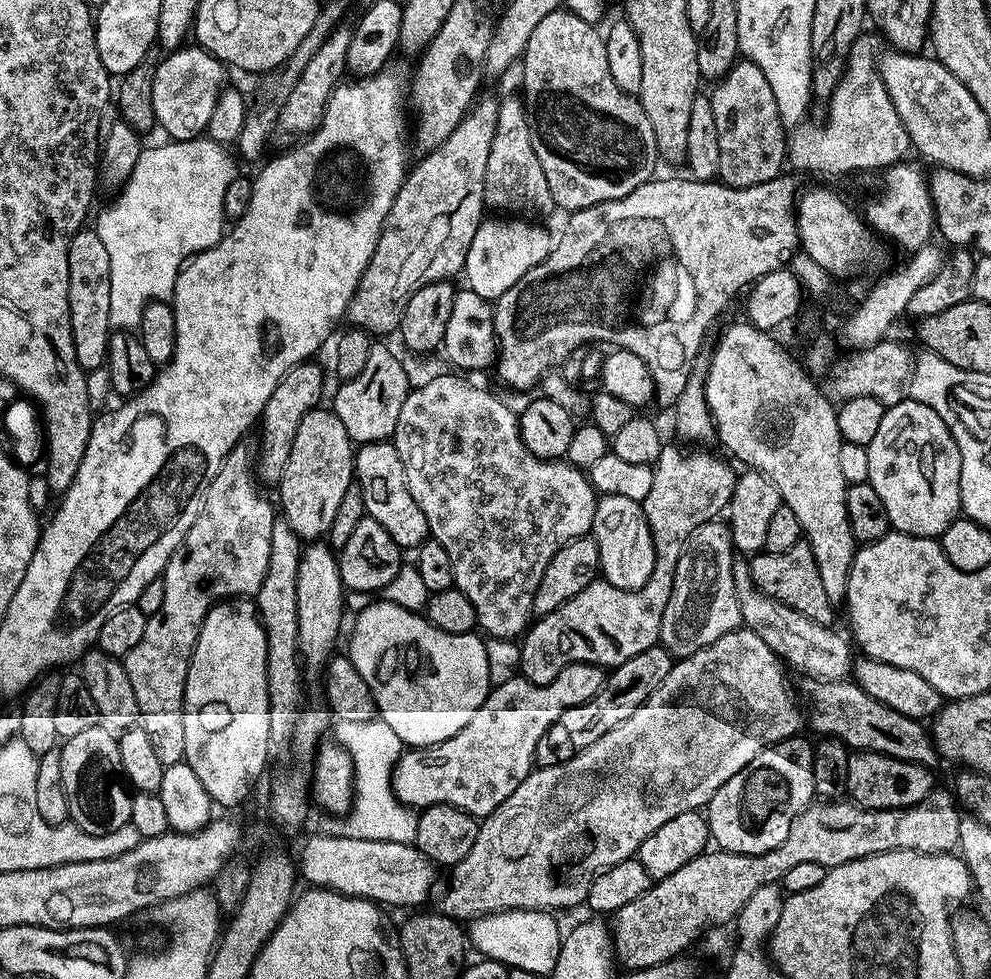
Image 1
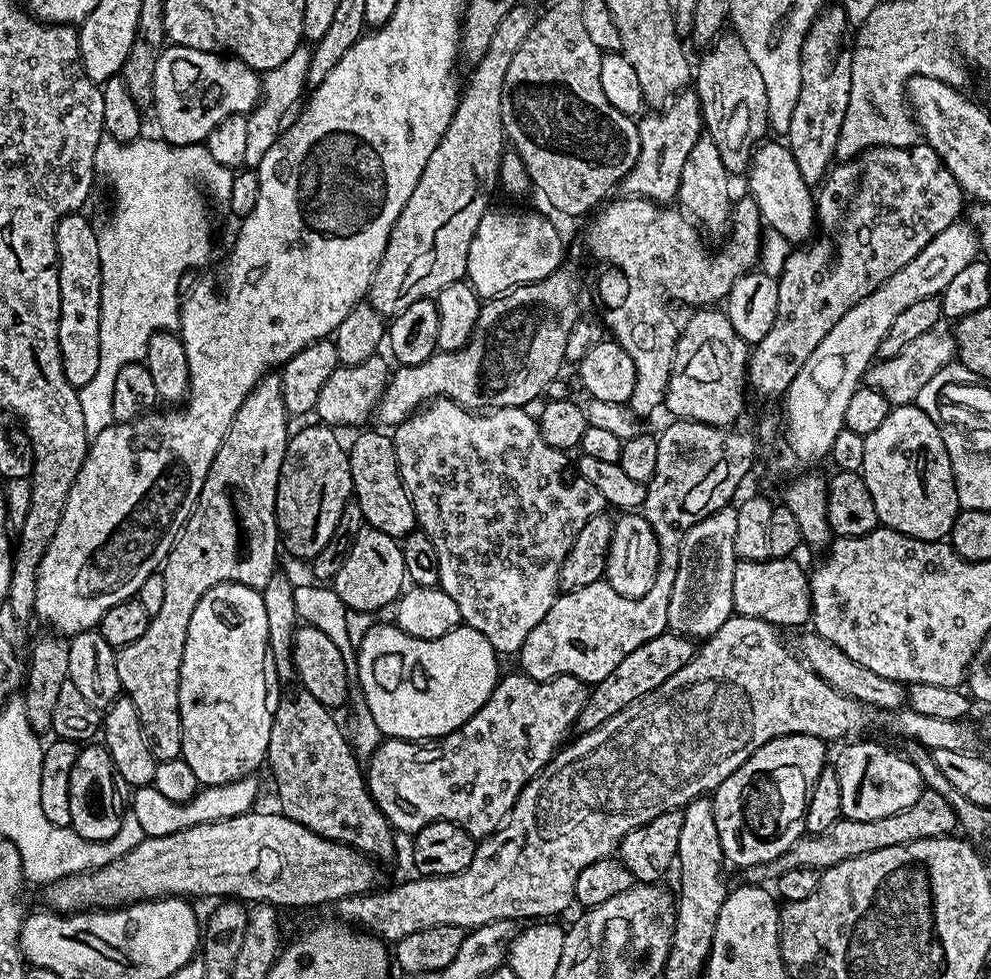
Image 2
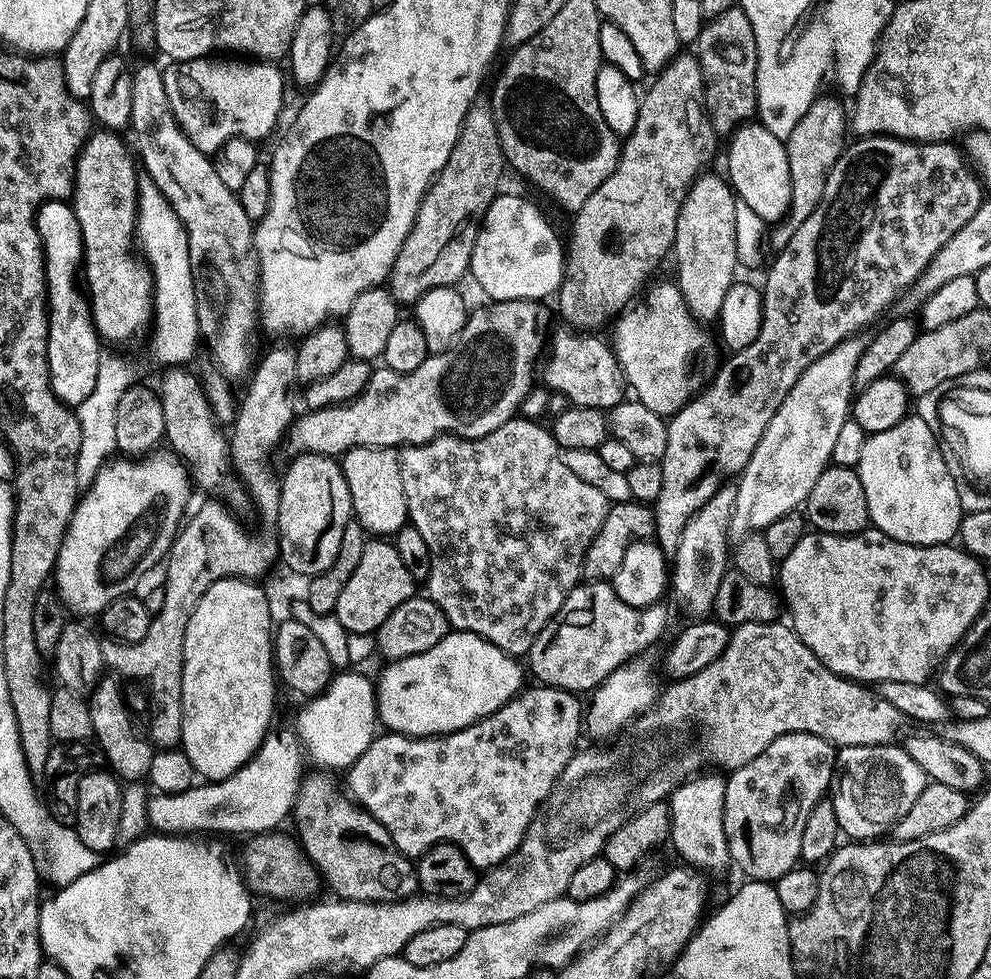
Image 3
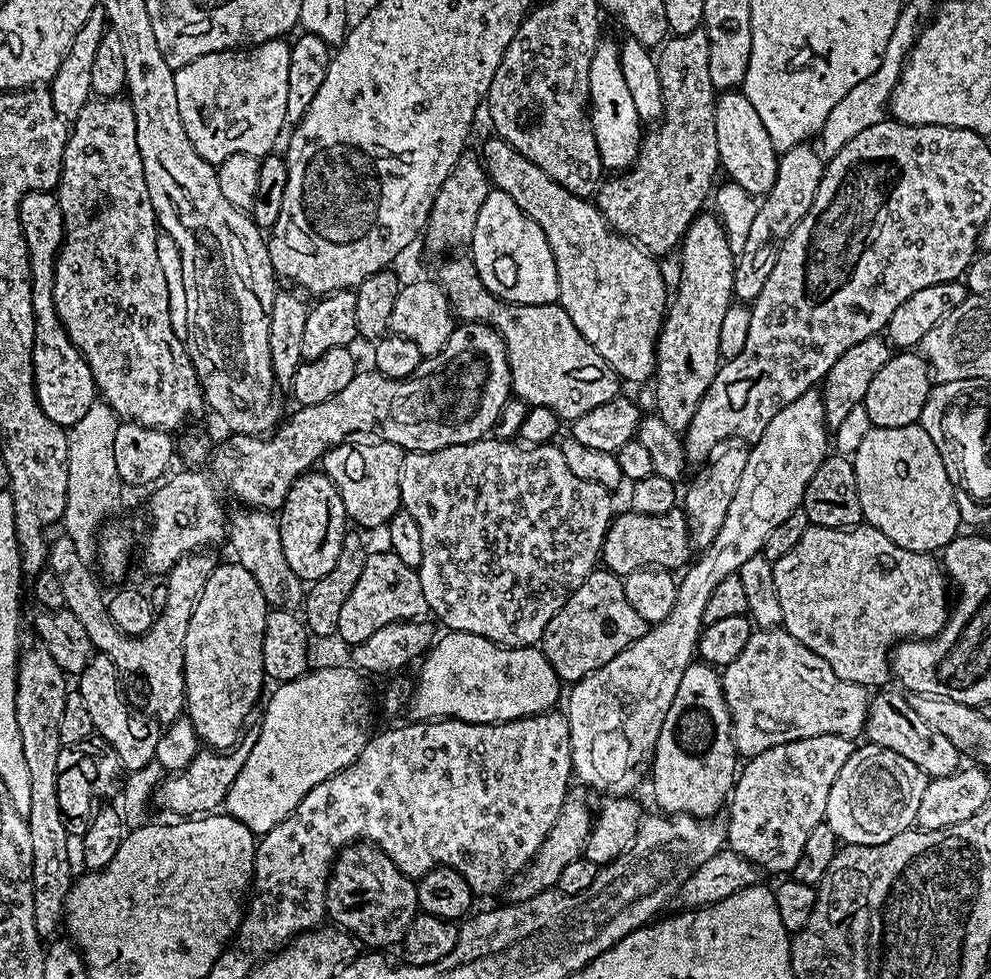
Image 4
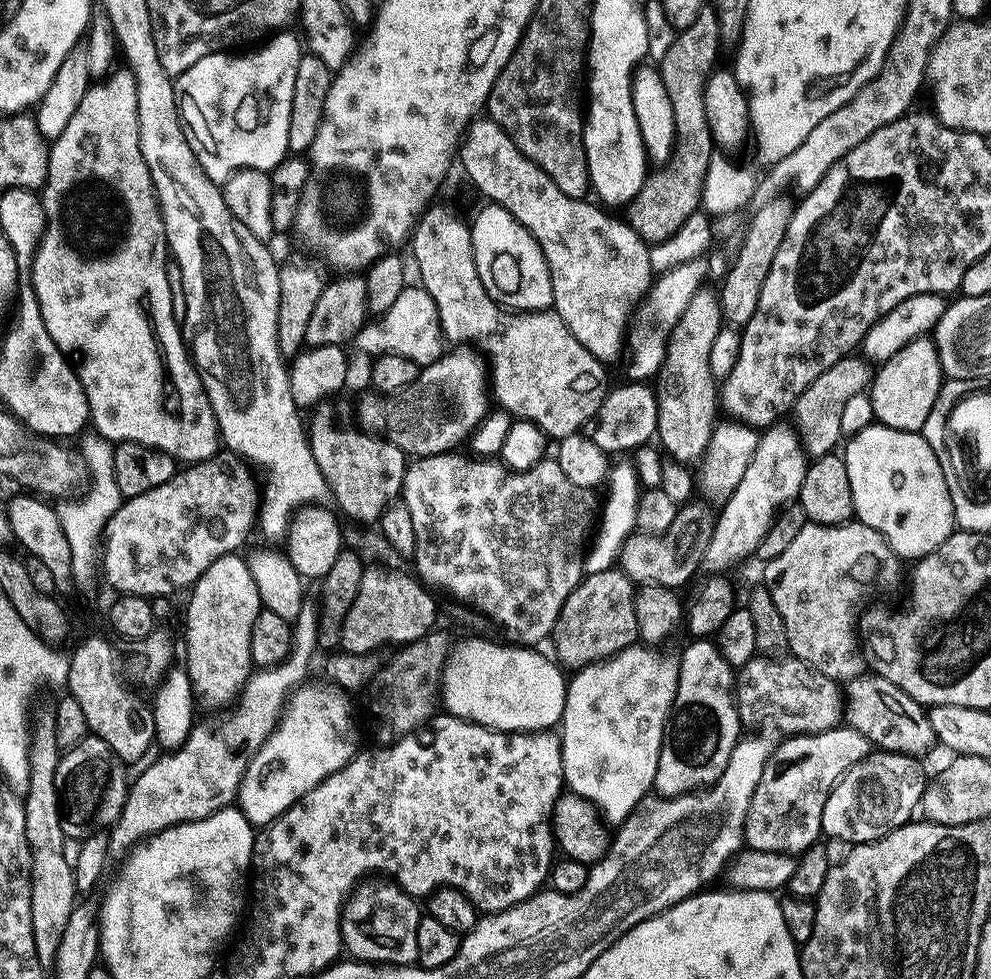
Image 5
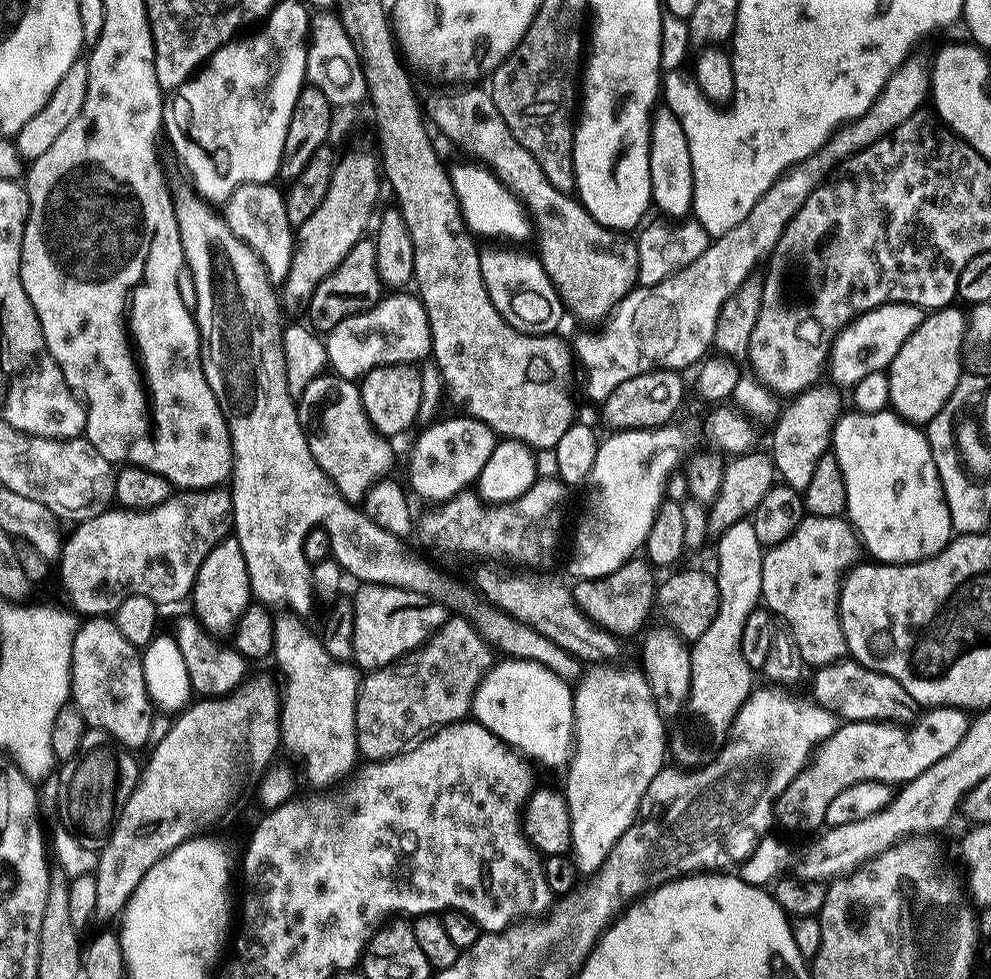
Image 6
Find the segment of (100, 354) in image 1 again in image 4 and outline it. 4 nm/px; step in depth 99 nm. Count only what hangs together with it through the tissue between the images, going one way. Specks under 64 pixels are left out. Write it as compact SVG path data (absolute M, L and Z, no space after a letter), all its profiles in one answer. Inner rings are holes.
M28 192L20 200L20 229L24 232L24 241L28 247L28 261L32 275L32 313L34 314L34 338L32 342L32 373L36 383L36 401L42 406L46 418L50 422L70 426L90 410L92 404L97 403L98 389L90 366L84 356L72 344L66 334L64 324L58 318L54 306L54 270L56 269L56 255L60 252L60 243L64 241L64 219L60 204L52 192Z

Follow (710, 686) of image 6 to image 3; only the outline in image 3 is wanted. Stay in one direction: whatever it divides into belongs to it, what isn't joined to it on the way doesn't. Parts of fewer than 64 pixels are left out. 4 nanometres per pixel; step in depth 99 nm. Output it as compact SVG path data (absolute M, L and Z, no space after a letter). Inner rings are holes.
M696 774L679 784L672 791L667 801L672 819L671 847L676 847L677 852L684 860L687 867L697 870L713 868L716 872L724 872L732 864L730 846L726 842L724 829L724 799L726 798L726 780L723 775L704 776Z

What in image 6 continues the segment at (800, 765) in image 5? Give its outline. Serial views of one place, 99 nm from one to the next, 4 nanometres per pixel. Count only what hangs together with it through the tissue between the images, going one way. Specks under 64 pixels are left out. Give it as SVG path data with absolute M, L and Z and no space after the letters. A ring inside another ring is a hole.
M936 706L925 712L928 713L925 716L923 713L915 723L905 728L871 720L841 723L836 731L815 749L811 759L801 767L800 771L792 777L792 781L776 797L774 820L777 820L788 832L813 831L812 833L815 833L825 827L826 810L830 810L830 802L834 802L834 798L838 798L838 794L842 794L842 790L866 780L881 780L884 783L900 786L918 778L918 774L930 770L930 766L934 766L934 762L946 758L946 754L950 754L950 750L954 750L954 746L958 746L958 742L962 742L970 720L959 708Z

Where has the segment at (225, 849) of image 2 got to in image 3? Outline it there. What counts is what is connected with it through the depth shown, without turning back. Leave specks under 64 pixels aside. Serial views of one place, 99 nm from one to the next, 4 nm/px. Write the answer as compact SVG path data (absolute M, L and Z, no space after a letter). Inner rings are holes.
M280 830L253 835L244 848L242 876L253 893L273 896L276 900L304 902L322 888L322 879L315 864L308 859L303 847L295 839L283 836Z

